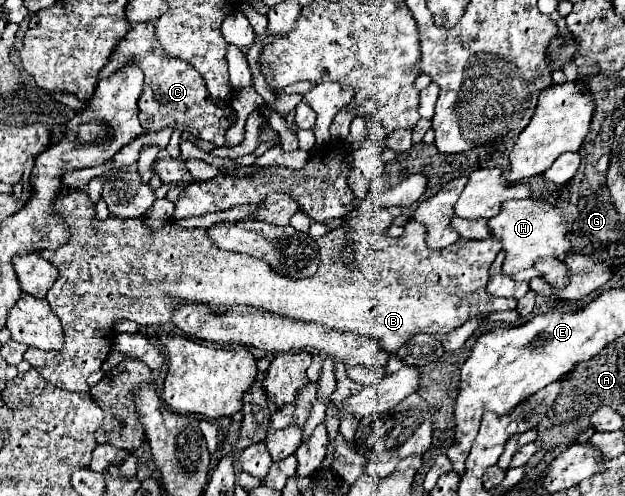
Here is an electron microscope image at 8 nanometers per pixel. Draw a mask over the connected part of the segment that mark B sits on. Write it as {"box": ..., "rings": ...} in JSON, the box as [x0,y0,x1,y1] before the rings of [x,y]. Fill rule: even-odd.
{"box":[23,190,515,392],"rings":[[[83,190],[61,196],[55,204],[57,214],[65,218],[71,238],[69,244],[59,250],[43,250],[39,252],[45,260],[49,260],[57,270],[59,278],[53,288],[47,292],[47,302],[51,310],[59,316],[65,332],[65,346],[61,352],[45,352],[39,348],[29,347],[23,358],[39,370],[41,378],[69,392],[89,392],[87,378],[93,372],[101,370],[111,344],[113,344],[113,324],[119,318],[135,320],[137,324],[165,324],[173,314],[173,298],[187,302],[207,302],[215,308],[229,306],[257,306],[265,308],[273,314],[281,314],[301,322],[321,322],[329,328],[337,330],[353,330],[357,334],[379,338],[385,350],[393,354],[415,334],[447,334],[457,326],[463,326],[471,318],[487,316],[497,310],[515,308],[513,298],[495,298],[485,292],[489,282],[489,266],[501,252],[501,240],[491,236],[485,240],[461,240],[449,248],[431,250],[425,242],[427,228],[419,222],[409,222],[405,226],[403,238],[389,238],[383,234],[383,224],[391,224],[391,214],[387,210],[373,209],[364,202],[359,214],[351,216],[339,228],[331,230],[323,238],[317,240],[321,250],[321,266],[315,276],[309,278],[287,278],[269,268],[267,262],[253,258],[249,254],[237,254],[217,248],[209,236],[207,228],[181,228],[173,222],[167,222],[161,230],[151,232],[141,218],[119,220],[109,216],[107,220],[95,218],[95,206],[91,206],[87,194]],[[347,230],[351,232],[353,248],[353,266],[343,264],[343,254],[347,248]]]}

